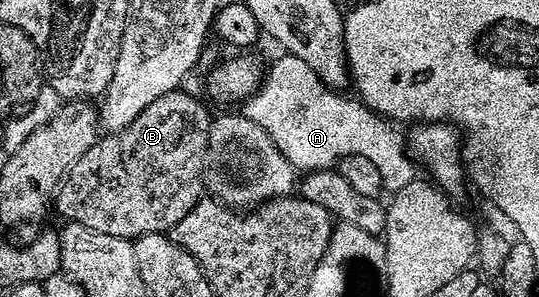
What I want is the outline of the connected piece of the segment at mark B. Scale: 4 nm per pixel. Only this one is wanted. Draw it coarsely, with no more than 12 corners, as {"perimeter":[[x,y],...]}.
{"perimeter":[[183,91],[106,133],[54,199],[134,240],[205,192],[213,118]]}

